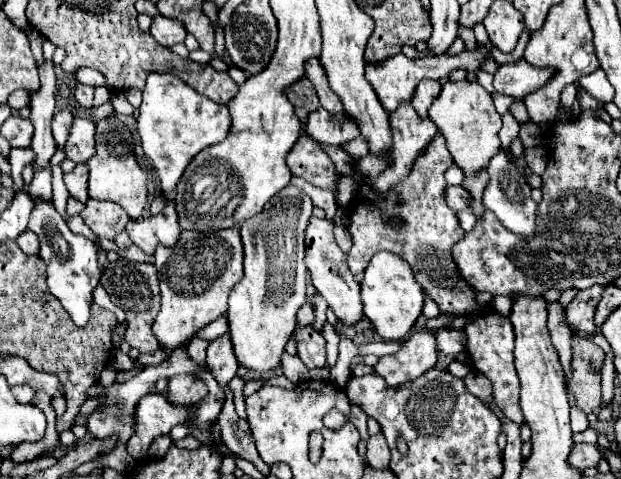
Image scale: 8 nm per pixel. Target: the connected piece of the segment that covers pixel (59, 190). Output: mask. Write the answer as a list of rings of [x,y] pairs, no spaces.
[[[52,167],[52,187],[54,187],[54,207],[56,211],[60,211],[62,215],[66,215],[66,199],[68,199],[68,191],[66,191],[66,185],[62,181],[62,171],[60,167]]]

